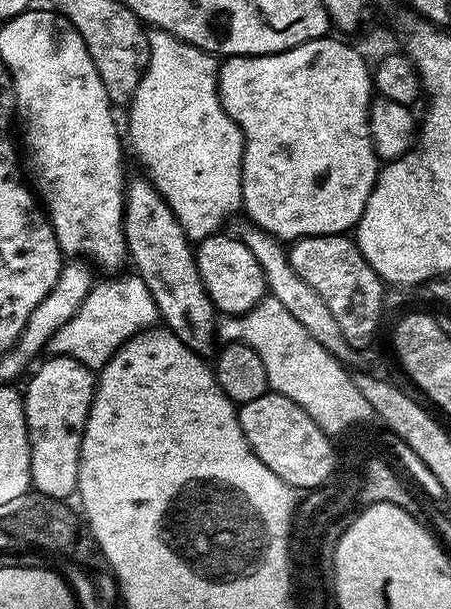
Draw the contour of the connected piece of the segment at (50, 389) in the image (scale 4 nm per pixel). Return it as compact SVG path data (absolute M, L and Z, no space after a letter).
M56 354L47 358L51 359L44 358L30 372L27 391L25 387L22 392L31 446L31 485L38 494L67 501L79 490L79 454L96 376L79 359Z

